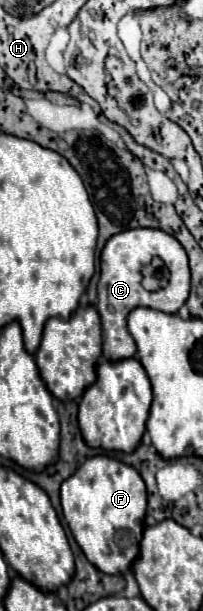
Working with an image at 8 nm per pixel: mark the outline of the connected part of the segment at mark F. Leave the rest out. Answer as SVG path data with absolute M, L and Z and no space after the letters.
M95 456L85 460L77 472L61 484L61 506L63 518L69 524L77 544L81 546L87 560L105 574L125 574L131 570L133 562L139 556L139 542L145 530L145 512L147 512L147 492L143 478L135 468L121 464L119 460L107 456Z

